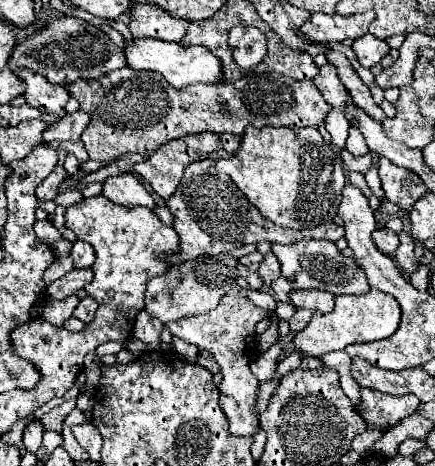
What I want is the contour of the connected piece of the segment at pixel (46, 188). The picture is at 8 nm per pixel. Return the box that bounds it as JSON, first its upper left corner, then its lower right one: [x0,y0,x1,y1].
[35,151,65,200]

